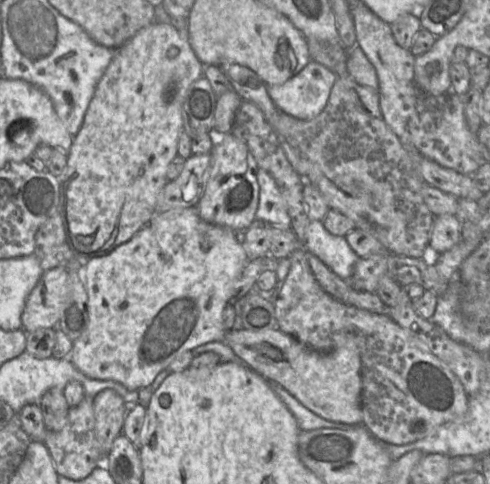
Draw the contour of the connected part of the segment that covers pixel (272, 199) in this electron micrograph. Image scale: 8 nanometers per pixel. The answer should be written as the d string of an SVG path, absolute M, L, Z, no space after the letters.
M264 169L257 170L257 181L260 187L260 193L258 208L256 212L256 219L268 222L274 227L278 227L281 229L291 228L291 219L288 214L287 203L284 200L282 194L280 193L280 190L275 180L273 180L273 184L271 184L269 176L271 175Z

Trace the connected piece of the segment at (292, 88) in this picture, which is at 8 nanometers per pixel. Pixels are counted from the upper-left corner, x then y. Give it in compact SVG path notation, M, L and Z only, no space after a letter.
M311 60L301 71L283 84L267 86L267 91L276 107L282 112L300 120L311 120L325 108L335 81L336 74L324 65Z

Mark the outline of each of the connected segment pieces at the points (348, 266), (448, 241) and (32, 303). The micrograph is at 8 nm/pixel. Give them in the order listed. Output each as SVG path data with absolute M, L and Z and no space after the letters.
M309 220L305 235L306 241L302 247L318 257L342 280L349 280L359 257L345 236L332 235L319 220Z
M455 215L435 216L429 243L432 254L441 254L457 245L461 240L460 224Z
M65 267L43 272L29 294L21 315L22 329L32 333L41 328L56 328L64 311L68 294L68 273Z

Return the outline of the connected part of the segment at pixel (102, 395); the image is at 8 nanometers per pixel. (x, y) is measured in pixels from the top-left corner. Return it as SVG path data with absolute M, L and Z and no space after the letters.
M103 389L93 398L95 436L103 456L108 455L115 438L123 433L128 408L114 389Z

